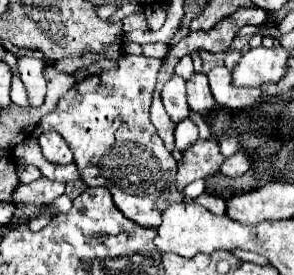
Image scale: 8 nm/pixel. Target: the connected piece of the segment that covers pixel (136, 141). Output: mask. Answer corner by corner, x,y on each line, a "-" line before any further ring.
119,57
119,67
105,71
101,75
87,77
81,83
75,83
61,99
53,113
45,115
39,121
41,131
57,131
67,145
71,147
75,155
77,169
83,177
83,181
89,187
105,187
113,195
115,205
119,211
143,225
143,227
159,227
161,213
175,201
189,201
181,191
175,187
175,159
165,149
161,137
157,135
153,123
149,121
149,107
157,83
161,61
159,59
147,59
147,57

